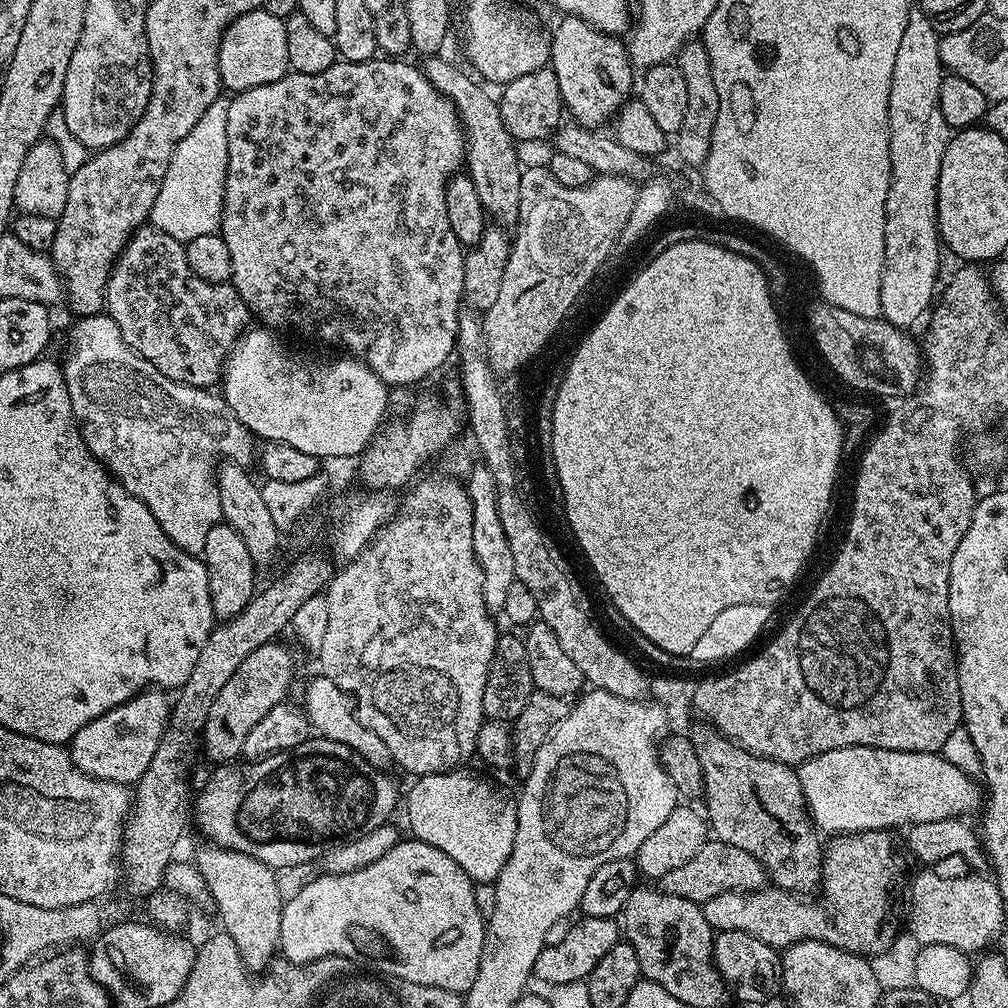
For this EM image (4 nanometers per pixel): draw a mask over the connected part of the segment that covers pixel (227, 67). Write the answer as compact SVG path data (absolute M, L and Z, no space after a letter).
M262 7L254 9L250 14L242 14L224 31L218 50L218 70L221 85L229 93L245 92L254 86L266 86L288 75L290 69L284 22L282 18L274 18L274 14Z

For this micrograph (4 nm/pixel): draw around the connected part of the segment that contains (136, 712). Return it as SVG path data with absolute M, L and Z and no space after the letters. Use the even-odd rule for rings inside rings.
M167 691L139 692L132 700L102 714L74 734L70 742L74 766L95 780L125 786L138 785L142 774L146 774L146 766L150 766L150 758L154 758L154 750L158 750L158 742L162 742L168 729L169 715L170 696Z

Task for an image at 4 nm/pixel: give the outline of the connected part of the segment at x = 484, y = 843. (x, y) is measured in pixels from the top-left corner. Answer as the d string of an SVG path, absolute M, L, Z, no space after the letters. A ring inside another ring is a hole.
M468 770L451 772L435 772L429 776L413 779L412 789L408 792L408 828L415 839L426 842L442 854L450 854L458 866L462 866L465 876L469 876L476 884L491 884L502 874L502 866L510 858L510 850L514 850L514 834L518 834L517 801L512 800L496 784L475 776Z

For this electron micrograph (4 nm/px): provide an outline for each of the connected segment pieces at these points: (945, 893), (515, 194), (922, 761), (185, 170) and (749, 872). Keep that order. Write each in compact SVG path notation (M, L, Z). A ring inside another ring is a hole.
M920 870L916 877L912 880L912 889L908 892L908 928L912 931L912 936L917 941L917 945L923 946L925 944L933 944L934 946L954 946L958 950L967 952L969 954L980 954L985 951L1000 936L1000 931L1004 928L1004 912L1006 912L1006 905L1002 902L1002 894L1000 888L996 885L995 879L989 878L988 880L984 874L972 874L976 876L939 876L936 870Z
M425 55L422 71L425 78L448 97L460 116L460 127L464 129L464 158L466 174L474 182L478 190L478 198L482 198L482 206L489 217L492 216L497 225L512 226L520 219L520 174L522 163L516 153L517 141L506 130L502 122L500 105L491 96L479 79L467 76L456 64L443 60L443 55Z
M846 746L838 750L826 750L826 754L810 758L805 764L799 765L798 775L809 817L821 833L897 830L913 824L968 818L971 812L979 813L982 808L981 785L958 770L958 766L946 762L940 752L903 752L870 746Z
M222 94L198 118L190 134L176 144L162 178L162 190L154 198L151 227L170 234L170 238L187 242L202 238L202 234L217 234L224 213L224 187L228 173L228 143L226 142L226 114L230 99Z
M709 839L690 862L670 870L660 881L658 887L666 894L678 894L678 898L686 898L690 902L703 905L710 898L718 898L718 894L727 892L756 892L765 887L766 869L754 858L754 854L746 854L746 850L738 850L738 846L730 846L730 842Z

